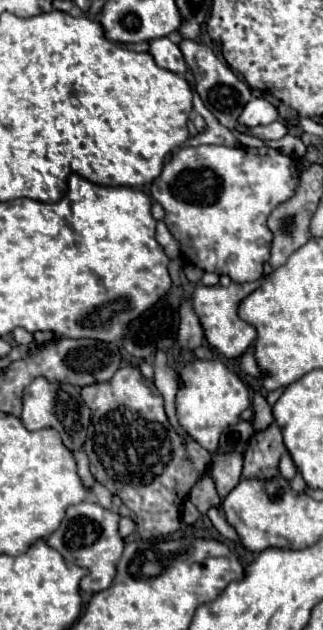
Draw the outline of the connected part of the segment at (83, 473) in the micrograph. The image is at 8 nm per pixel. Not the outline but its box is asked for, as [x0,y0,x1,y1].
[74,449,94,487]

